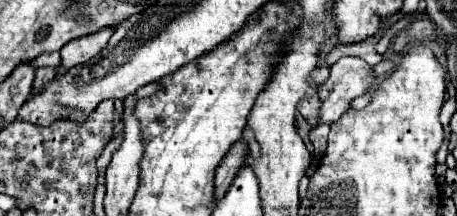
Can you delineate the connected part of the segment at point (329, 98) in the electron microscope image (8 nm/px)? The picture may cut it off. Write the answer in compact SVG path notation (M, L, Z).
M342 57L330 67L326 83L318 85L318 97L322 101L318 123L336 123L350 109L352 99L370 91L372 83L374 69L366 61L360 57Z

